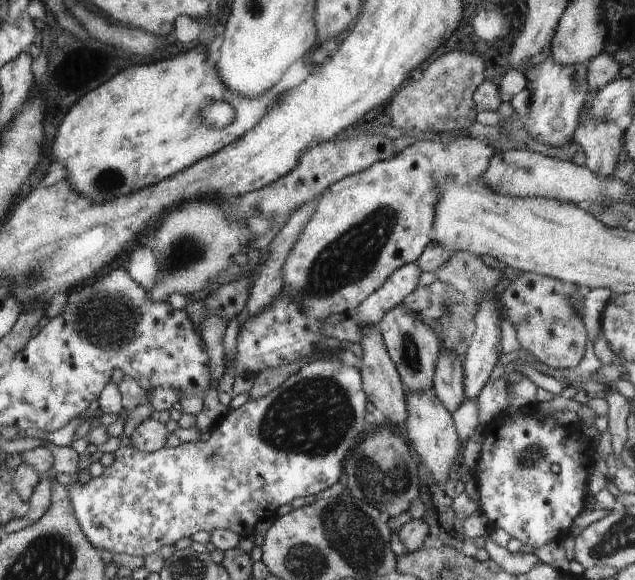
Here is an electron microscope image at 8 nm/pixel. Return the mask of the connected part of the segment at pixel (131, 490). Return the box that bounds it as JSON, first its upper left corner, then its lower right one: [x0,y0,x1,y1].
[67,356,368,557]

